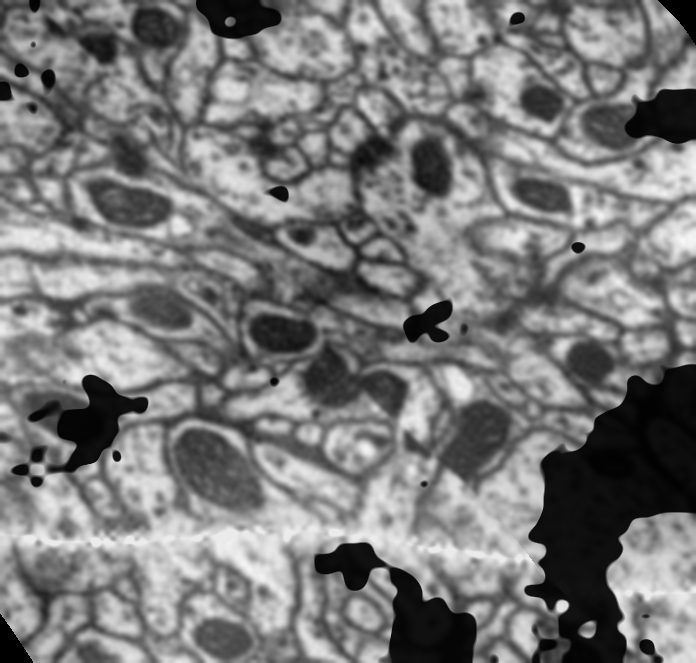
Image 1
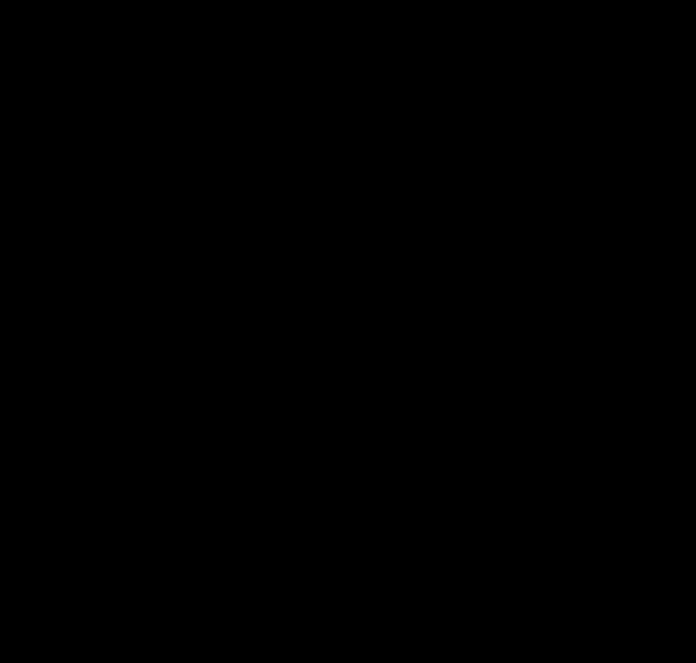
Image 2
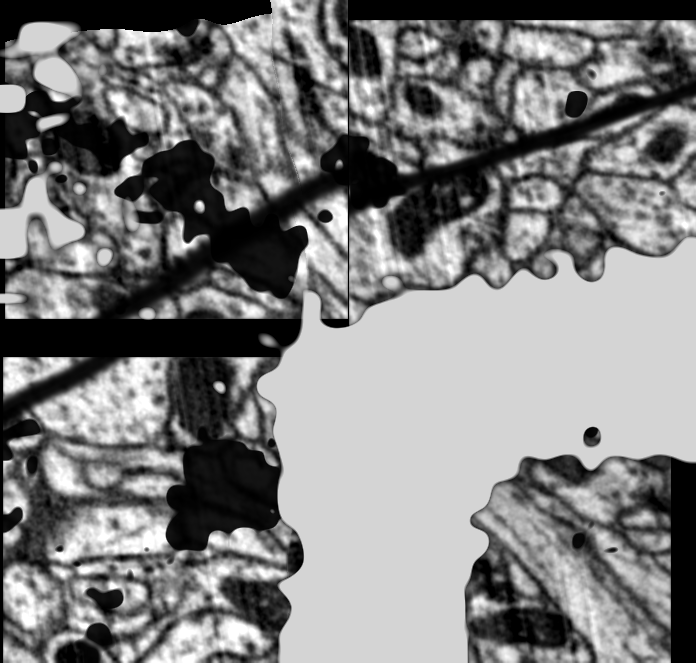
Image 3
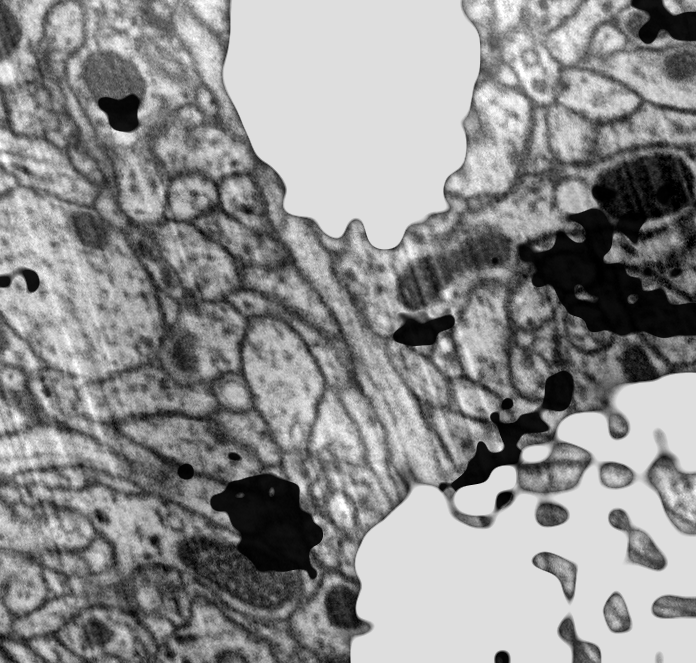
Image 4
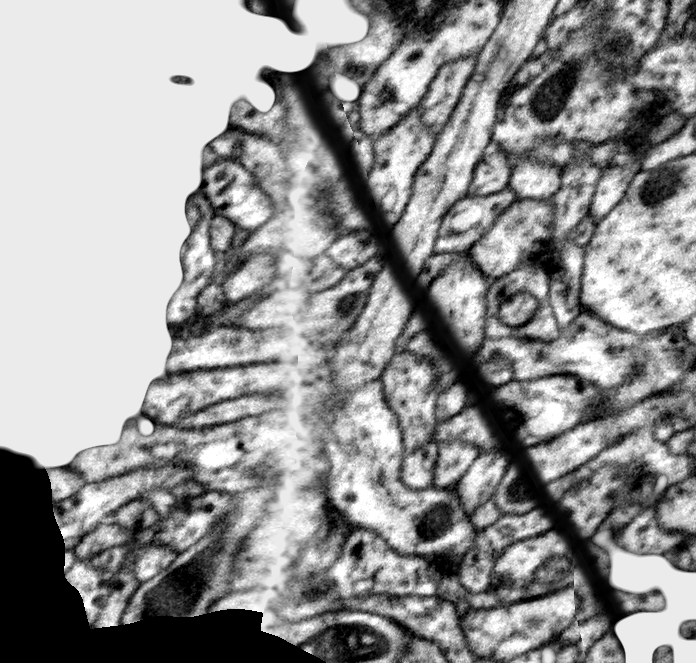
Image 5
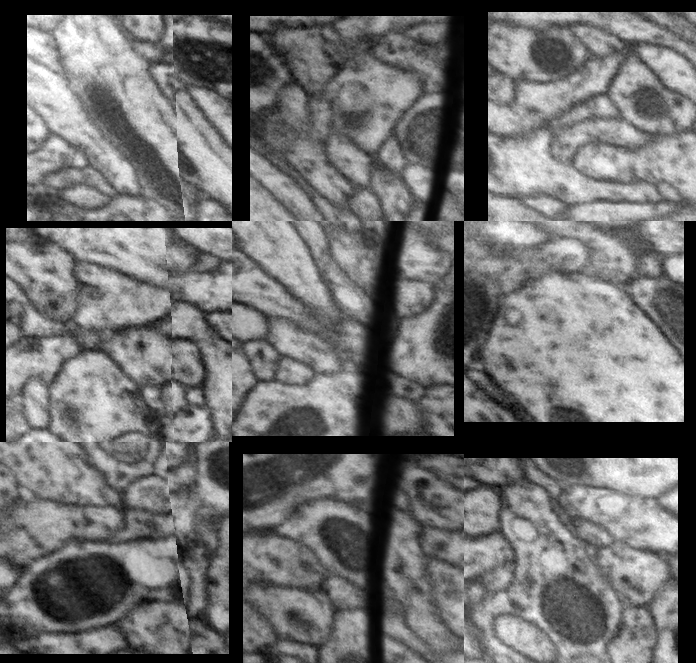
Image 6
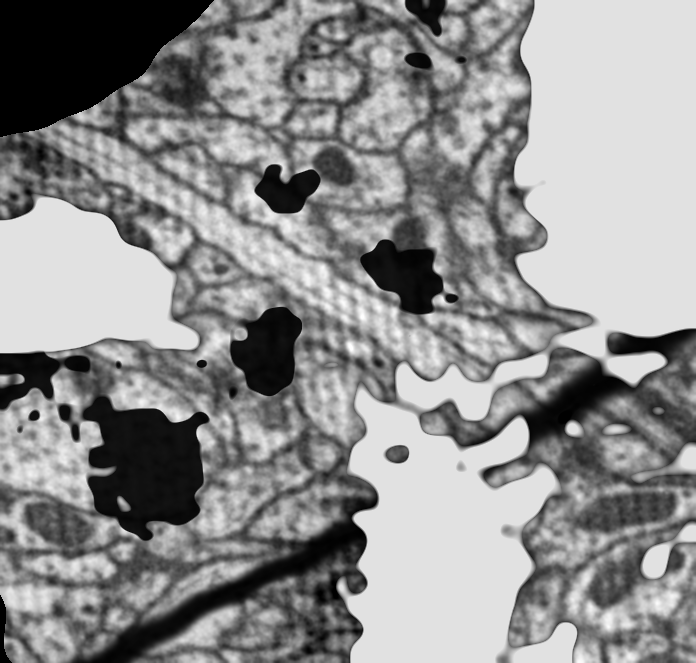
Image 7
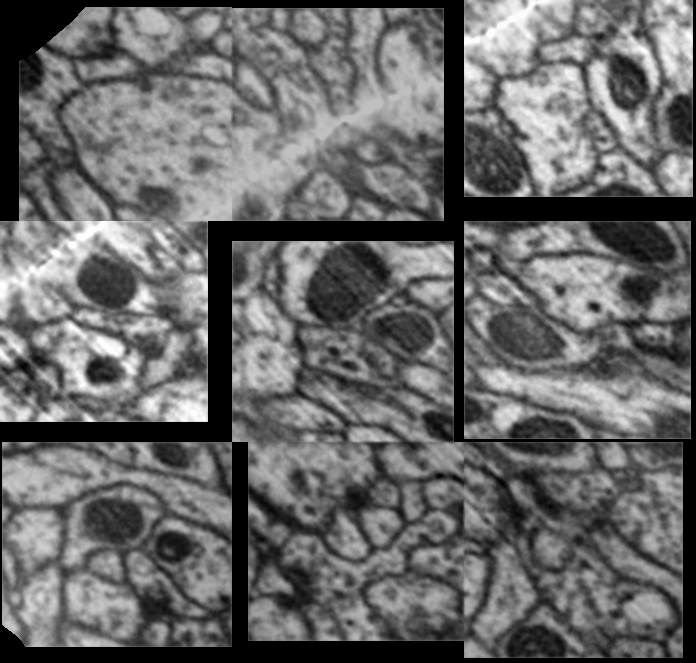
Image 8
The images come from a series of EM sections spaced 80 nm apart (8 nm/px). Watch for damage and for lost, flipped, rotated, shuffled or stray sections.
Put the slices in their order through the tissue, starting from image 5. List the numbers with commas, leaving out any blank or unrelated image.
5, 7, 4, 6, 3, 1, 8

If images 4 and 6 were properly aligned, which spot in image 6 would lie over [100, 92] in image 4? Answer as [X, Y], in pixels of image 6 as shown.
[586, 601]

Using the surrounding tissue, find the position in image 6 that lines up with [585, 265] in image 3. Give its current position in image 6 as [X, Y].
[130, 435]

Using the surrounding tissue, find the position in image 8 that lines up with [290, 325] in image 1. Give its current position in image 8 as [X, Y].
[390, 338]

